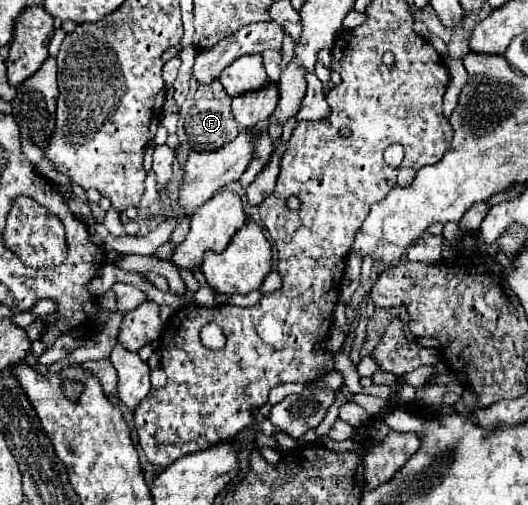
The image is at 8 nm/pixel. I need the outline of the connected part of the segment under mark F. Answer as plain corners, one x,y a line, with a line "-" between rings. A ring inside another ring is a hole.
212,82
212,86
198,86
198,90
194,94
194,104
184,120
184,128
188,134
190,146
196,152
218,150
220,146
224,146
226,142
230,142
232,138
238,136
238,126
236,126
236,120
232,118
230,102
232,102
232,98
228,98
228,94
224,94
224,88
220,82

